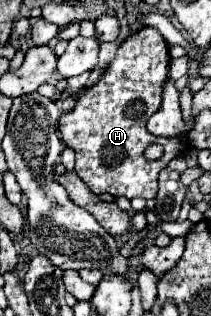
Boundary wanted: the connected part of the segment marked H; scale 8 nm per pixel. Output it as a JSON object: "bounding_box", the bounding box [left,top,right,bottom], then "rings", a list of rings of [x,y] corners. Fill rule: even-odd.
{"bounding_box":[59,28,187,200],"rings":[[[143,28],[143,30],[131,34],[127,40],[121,42],[113,62],[105,68],[101,80],[97,84],[93,84],[91,88],[87,88],[77,98],[77,106],[71,112],[61,114],[59,130],[63,134],[63,142],[67,146],[71,146],[77,154],[75,172],[91,188],[93,194],[99,196],[99,194],[107,192],[107,194],[125,196],[125,198],[135,198],[135,196],[141,196],[145,200],[155,198],[157,196],[157,174],[169,164],[171,158],[175,158],[179,152],[187,150],[185,142],[181,142],[177,138],[153,136],[145,126],[147,120],[161,106],[161,92],[163,92],[163,84],[167,80],[167,72],[169,72],[167,42],[163,40],[163,36],[159,34],[157,28]],[[149,144],[161,144],[163,146],[163,156],[159,160],[147,160],[143,156],[143,152]]]}

